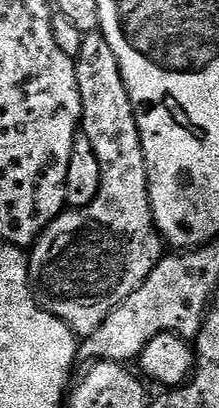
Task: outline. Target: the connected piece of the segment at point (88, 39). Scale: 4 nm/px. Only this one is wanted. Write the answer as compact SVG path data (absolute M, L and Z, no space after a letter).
M94 31L85 35L83 47L75 60L79 95L83 103L80 132L87 139L91 139L91 147L95 147L95 156L99 159L101 186L99 195L95 195L90 205L82 209L66 208L65 212L60 213L33 242L28 254L29 283L31 292L41 308L55 315L60 321L65 321L74 333L88 335L105 322L112 309L119 307L119 303L123 303L123 299L127 299L131 291L141 286L147 275L151 275L153 268L162 259L163 242L161 233L153 223L143 143L139 135L137 116L127 95L123 75L119 71L119 59L115 59L111 43L107 43L100 31Z

